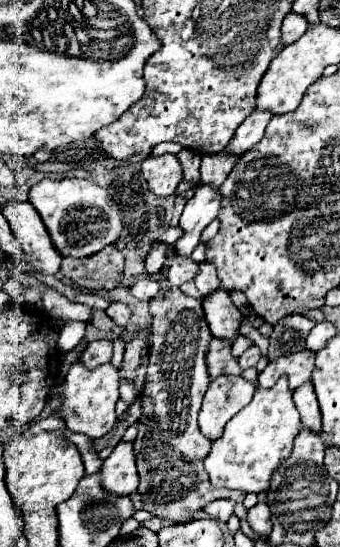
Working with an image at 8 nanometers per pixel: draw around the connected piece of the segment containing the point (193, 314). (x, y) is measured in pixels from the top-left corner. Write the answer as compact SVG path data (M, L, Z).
M169 289L151 299L149 305L153 315L151 355L143 383L143 417L137 421L139 435L135 439L135 457L141 479L139 493L147 511L155 513L159 519L183 523L189 521L197 509L203 509L215 499L243 501L245 493L211 487L207 473L201 469L203 459L211 449L211 441L201 433L197 413L211 381L205 353L213 339L201 301L185 297L179 289Z

